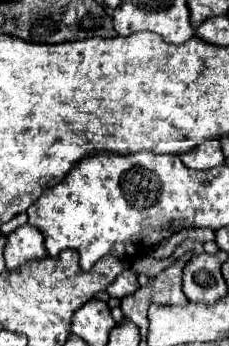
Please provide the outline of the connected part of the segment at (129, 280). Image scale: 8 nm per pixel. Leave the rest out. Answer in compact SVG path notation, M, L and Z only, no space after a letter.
M126 269L122 271L110 285L108 285L108 295L110 297L118 297L122 299L124 295L130 295L138 289L138 275L132 271L132 269Z

